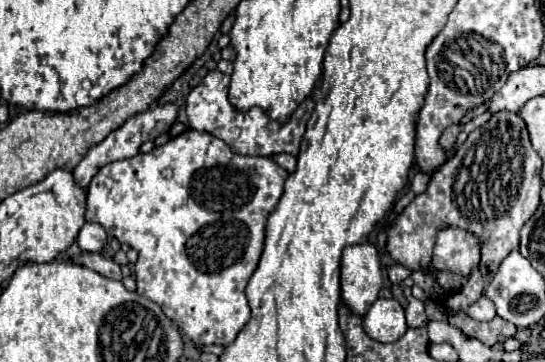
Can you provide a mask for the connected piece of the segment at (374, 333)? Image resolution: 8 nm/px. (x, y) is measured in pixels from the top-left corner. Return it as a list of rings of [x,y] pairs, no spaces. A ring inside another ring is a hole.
[[[378,299],[362,317],[368,337],[380,343],[398,341],[406,333],[404,309],[396,299]]]

